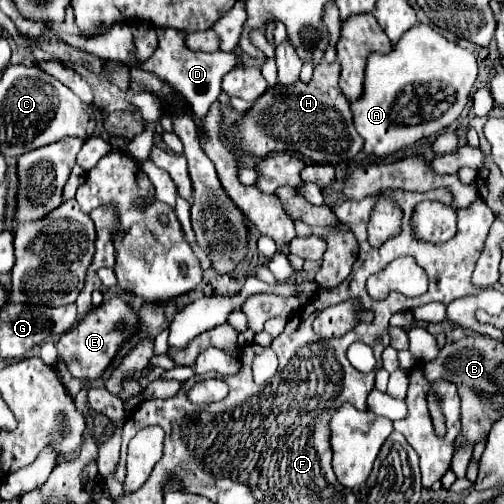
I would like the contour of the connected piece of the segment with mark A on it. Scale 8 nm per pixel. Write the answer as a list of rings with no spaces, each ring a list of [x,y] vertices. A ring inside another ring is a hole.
[[[418,23],[408,29],[408,33],[404,33],[398,43],[394,43],[394,49],[390,53],[372,53],[366,61],[364,73],[364,91],[356,101],[350,101],[354,127],[364,139],[362,151],[382,157],[412,147],[422,139],[436,137],[442,129],[446,129],[460,117],[476,81],[476,57],[468,49],[462,49],[460,45],[448,41],[428,25]]]

